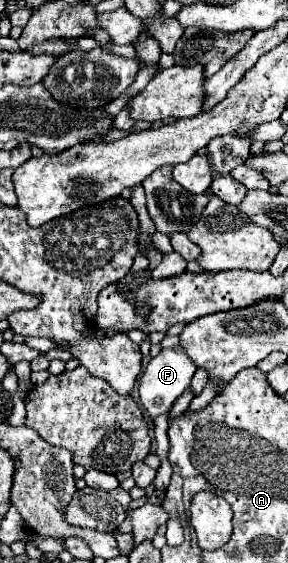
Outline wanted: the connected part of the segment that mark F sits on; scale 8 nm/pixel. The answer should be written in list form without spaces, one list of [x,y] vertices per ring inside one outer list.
[[[163,348],[155,358],[151,358],[151,362],[147,364],[143,376],[141,376],[141,384],[139,384],[139,400],[141,406],[147,410],[147,414],[151,418],[171,410],[173,402],[183,394],[185,388],[189,388],[191,378],[195,374],[197,366],[195,362],[185,354],[185,350],[173,350],[173,348]]]

